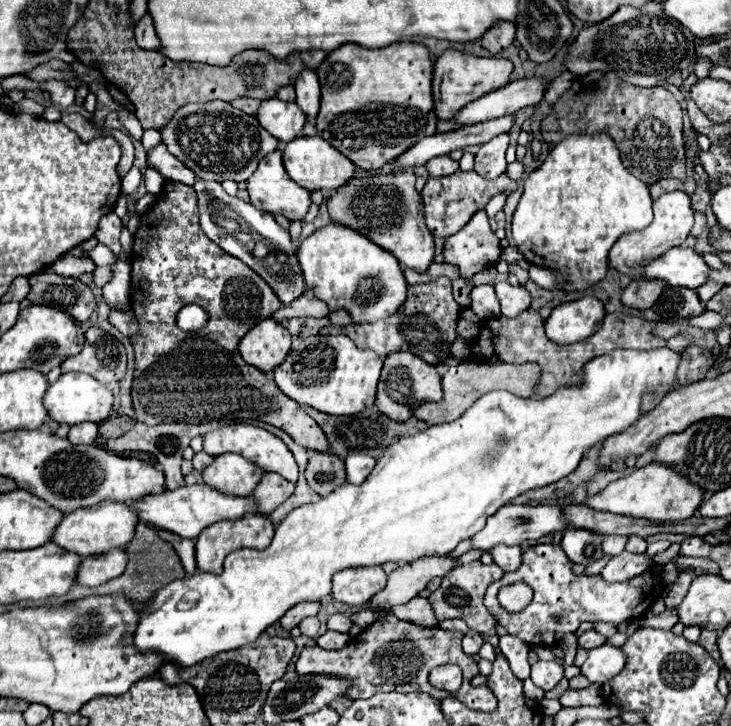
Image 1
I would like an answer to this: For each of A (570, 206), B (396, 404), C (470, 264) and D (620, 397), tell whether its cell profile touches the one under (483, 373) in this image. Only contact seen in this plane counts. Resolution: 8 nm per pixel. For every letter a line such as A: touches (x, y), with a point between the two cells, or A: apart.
A: apart
B: touches (430, 401)
C: apart
D: touches (478, 398)

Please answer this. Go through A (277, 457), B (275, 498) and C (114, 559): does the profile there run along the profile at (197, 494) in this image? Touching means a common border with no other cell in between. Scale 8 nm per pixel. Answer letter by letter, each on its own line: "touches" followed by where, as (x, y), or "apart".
A: apart
B: touches (258, 504)
C: apart

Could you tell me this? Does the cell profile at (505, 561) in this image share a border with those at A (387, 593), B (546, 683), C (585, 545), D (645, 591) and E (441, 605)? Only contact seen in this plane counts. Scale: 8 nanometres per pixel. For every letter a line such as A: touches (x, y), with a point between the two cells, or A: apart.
A: apart
B: apart
C: apart
D: touches (519, 565)
E: touches (499, 567)

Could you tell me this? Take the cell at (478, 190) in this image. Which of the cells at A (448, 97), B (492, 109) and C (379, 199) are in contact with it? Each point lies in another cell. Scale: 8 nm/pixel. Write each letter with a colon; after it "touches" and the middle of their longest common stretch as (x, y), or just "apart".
A: apart
B: apart
C: touches (424, 214)

